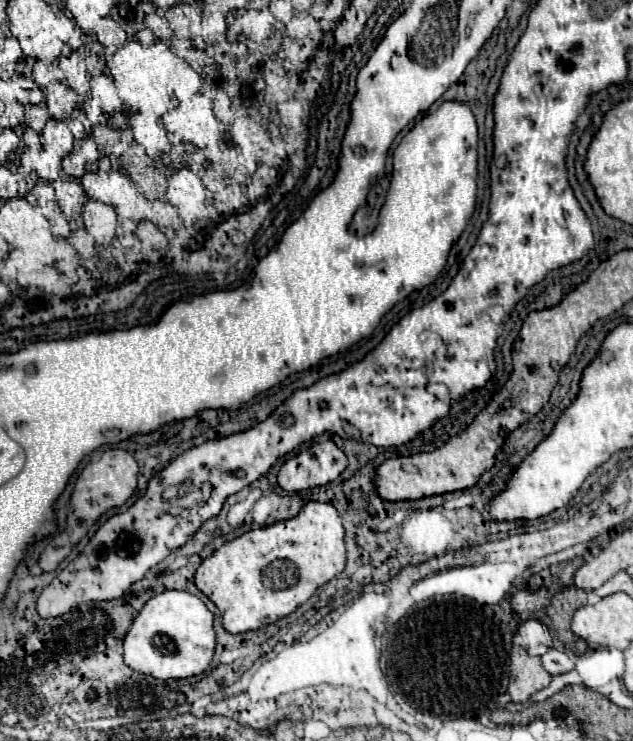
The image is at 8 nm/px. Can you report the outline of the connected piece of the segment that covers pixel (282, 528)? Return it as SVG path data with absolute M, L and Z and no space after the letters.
M308 502L294 518L274 522L270 526L250 530L214 550L202 560L194 574L196 588L206 594L222 614L222 624L230 634L240 634L248 630L258 630L268 626L288 614L292 614L300 604L304 604L318 586L330 582L336 574L344 570L346 546L342 520L332 504Z

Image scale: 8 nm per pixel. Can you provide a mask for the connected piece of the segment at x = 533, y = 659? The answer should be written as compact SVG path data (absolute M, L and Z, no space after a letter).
M514 646L510 652L510 686L512 702L526 702L534 692L546 688L552 676L542 668L538 656L528 656L522 646Z

